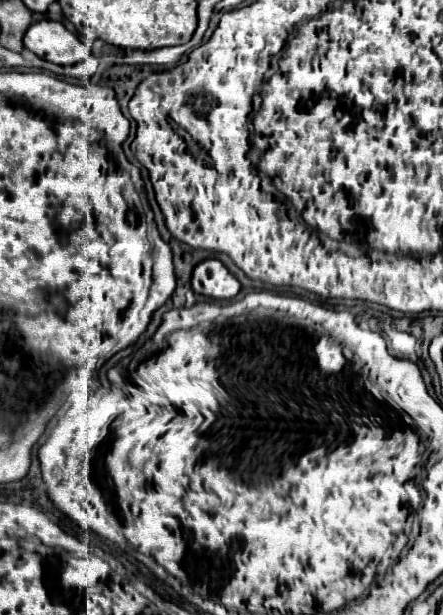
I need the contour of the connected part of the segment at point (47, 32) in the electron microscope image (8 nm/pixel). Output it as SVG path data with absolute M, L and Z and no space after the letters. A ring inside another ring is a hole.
M41 20L31 24L23 42L25 48L35 52L39 58L63 66L77 64L91 54L77 34L69 32L61 22L55 20Z

